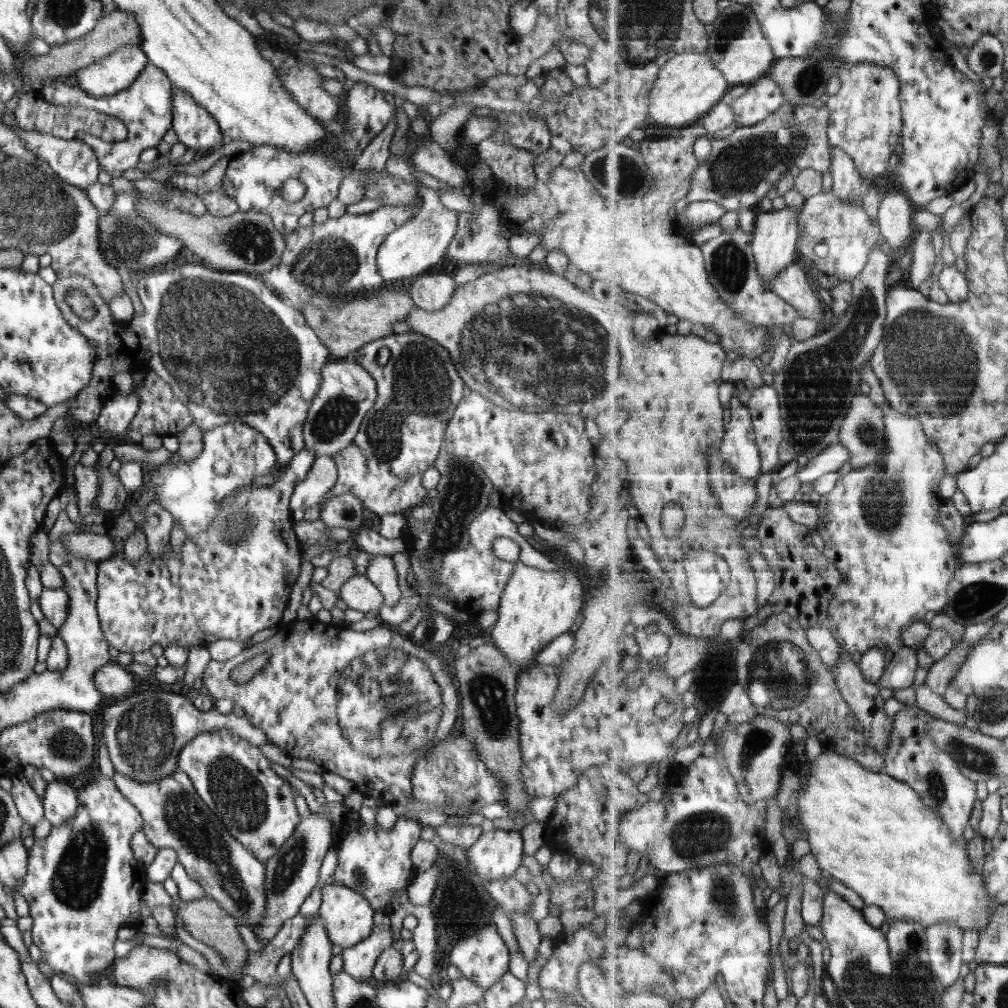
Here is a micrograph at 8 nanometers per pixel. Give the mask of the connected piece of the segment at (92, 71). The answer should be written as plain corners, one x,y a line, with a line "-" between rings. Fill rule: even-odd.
124,46
77,71
76,84
90,96
112,96
129,88
148,62
140,46

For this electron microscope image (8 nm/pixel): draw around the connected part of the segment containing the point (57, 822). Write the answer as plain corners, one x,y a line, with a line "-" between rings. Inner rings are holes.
64,780
47,782
43,798
44,817
53,827
65,825
77,814
77,791

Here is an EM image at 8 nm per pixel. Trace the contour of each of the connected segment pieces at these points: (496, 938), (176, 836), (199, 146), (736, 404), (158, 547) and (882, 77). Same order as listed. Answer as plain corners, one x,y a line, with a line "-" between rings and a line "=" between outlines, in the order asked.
490,922
489,925
478,930
475,934
458,940
458,944
446,956
446,964
458,967
463,978
472,980
474,984
478,984
480,988
484,988
484,991
486,991
509,972
509,956
508,947
496,931
496,925
494,925
494,922
=
115,771
118,790
134,805
143,819
146,838
158,849
172,848
188,876
204,888
206,897
215,900
237,922
254,927
266,911
266,868
242,846
198,796
186,772
174,771
162,779
142,782
=
174,89
172,104
172,130
179,142
198,152
199,156
213,151
214,146
222,141
223,134
210,112
182,89
=
740,396
733,397
730,403
732,417
728,424
728,438
721,446
722,455
732,463
738,475
760,478
765,468
752,409
=
154,501
144,508
146,522
144,522
144,533
147,538
147,550
152,558
160,557
164,553
164,547
170,542
170,530
174,526
174,520
170,511
=
849,62
839,68
838,76
844,81
844,86
838,94
832,94
828,104
832,108
832,124
830,127
831,142
848,151
856,162
862,174
873,180
890,171
890,158
898,150
898,144
903,142
905,135
905,108
902,106
902,79
894,68
876,64
876,62

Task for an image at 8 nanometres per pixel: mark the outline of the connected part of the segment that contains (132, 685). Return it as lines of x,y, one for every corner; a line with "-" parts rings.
110,662
98,669
93,682
102,696
114,696
119,699
129,696
136,690
139,678
128,673
124,666

